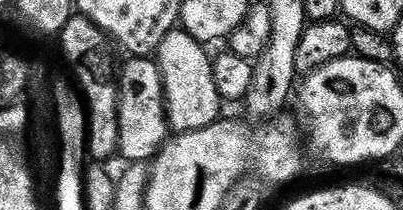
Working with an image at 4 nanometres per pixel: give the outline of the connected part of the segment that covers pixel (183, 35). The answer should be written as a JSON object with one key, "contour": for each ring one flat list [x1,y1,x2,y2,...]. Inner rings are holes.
{"contour":[[176,27,160,43,157,50,157,64,161,76,163,76,162,96,165,95,165,117,168,122,177,119,177,87,181,89,181,103,191,103,195,119,213,119,218,122,221,117,219,106,221,100,218,95,214,79,209,79,207,69,212,65,212,58,205,50,204,42,198,41,193,35,189,35,186,29],[181,83,181,85,177,85]]}

